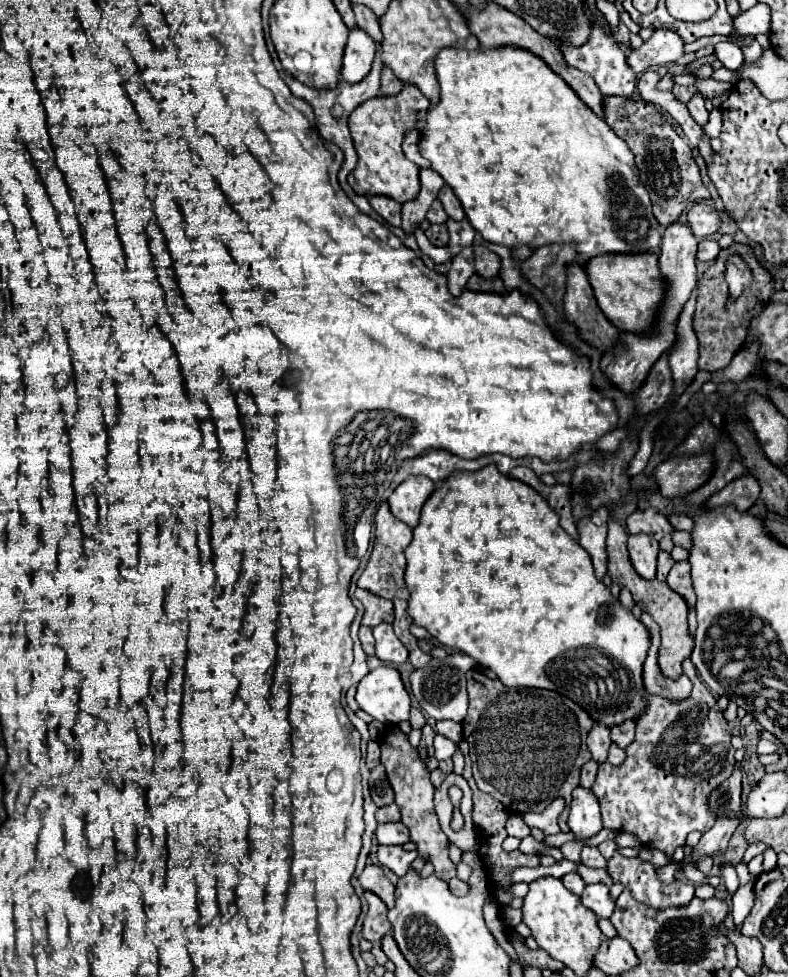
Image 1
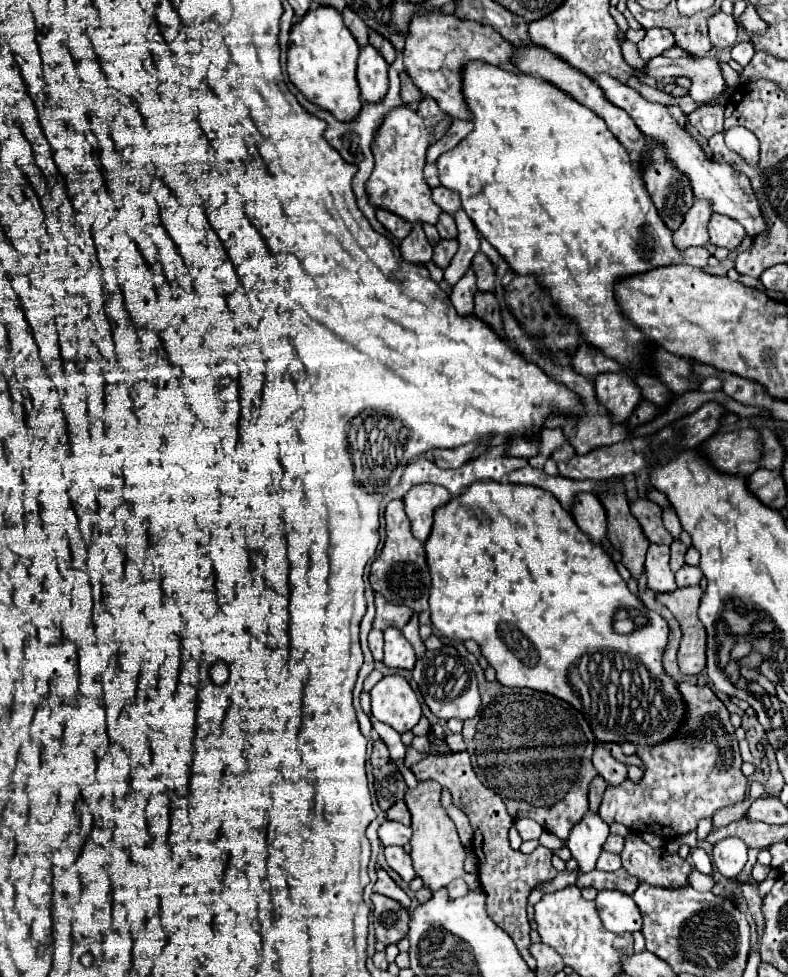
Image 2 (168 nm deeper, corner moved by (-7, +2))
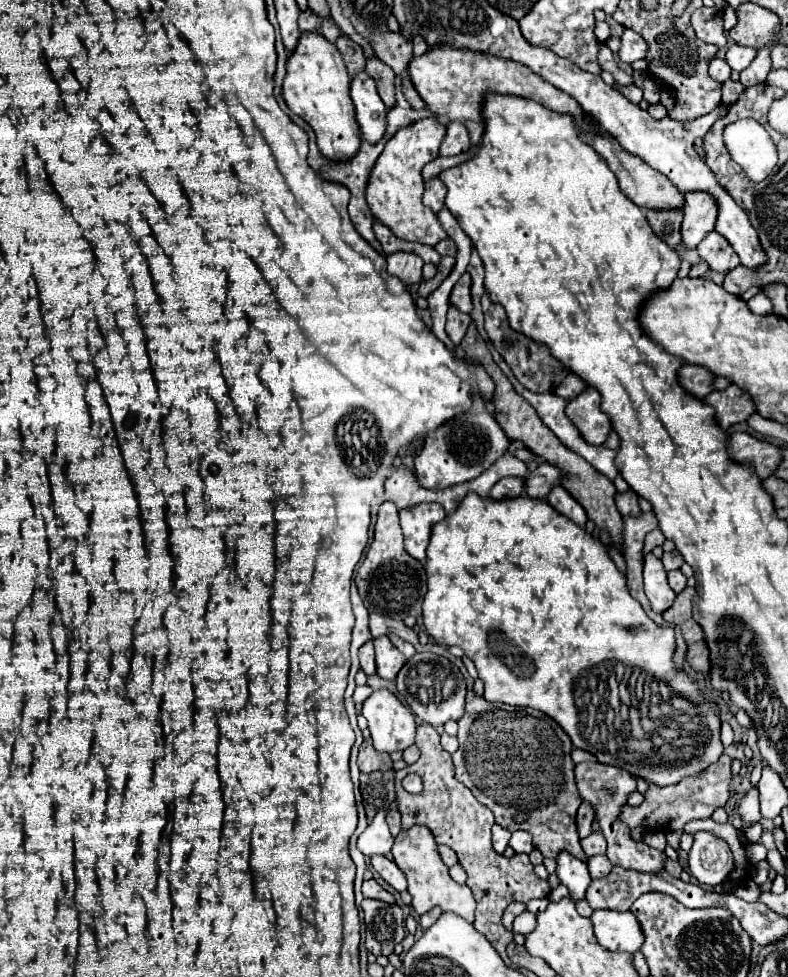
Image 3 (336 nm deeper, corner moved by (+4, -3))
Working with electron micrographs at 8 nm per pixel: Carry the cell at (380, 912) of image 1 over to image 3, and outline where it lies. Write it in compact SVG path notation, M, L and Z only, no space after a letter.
M363 899L361 903L367 925L365 947L373 955L391 955L393 947L405 935L405 917L399 905L377 899Z

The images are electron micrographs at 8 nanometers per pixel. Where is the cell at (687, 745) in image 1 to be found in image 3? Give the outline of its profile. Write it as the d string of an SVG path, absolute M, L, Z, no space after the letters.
M721 755L721 759L711 765L703 777L691 777L691 779L683 779L677 785L669 785L669 787L657 787L657 785L649 785L647 793L645 793L645 801L641 803L641 807L623 807L621 813L621 821L633 829L633 827L645 827L649 831L657 829L657 831L675 831L675 829L683 829L685 823L693 821L693 819L707 819L713 815L713 811L717 807L723 807L729 799L729 781L731 781L731 759L727 755Z

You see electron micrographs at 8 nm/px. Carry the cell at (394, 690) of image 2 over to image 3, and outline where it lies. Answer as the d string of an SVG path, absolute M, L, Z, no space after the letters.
M387 689L371 693L363 703L373 747L381 753L405 751L415 743L415 715Z

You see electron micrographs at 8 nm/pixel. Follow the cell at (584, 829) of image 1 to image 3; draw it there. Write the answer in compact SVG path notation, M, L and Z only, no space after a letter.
M559 853L557 857L557 877L561 881L561 885L565 885L569 889L569 895L573 901L581 901L585 899L585 891L591 883L587 865L575 857L571 857L569 853Z

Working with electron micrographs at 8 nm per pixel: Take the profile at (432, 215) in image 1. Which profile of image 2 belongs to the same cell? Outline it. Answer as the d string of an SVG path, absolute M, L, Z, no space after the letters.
M446 212L440 214L440 220L436 222L436 228L440 232L440 238L456 238L456 234L458 234L454 218L450 214L446 214Z

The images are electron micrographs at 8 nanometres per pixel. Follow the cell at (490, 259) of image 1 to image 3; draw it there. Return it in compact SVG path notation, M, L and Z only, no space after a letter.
M463 273L461 279L457 281L457 285L453 287L451 297L449 297L449 303L453 307L457 307L461 313L469 313L473 309L469 291L471 291L471 277L469 277L469 273Z

